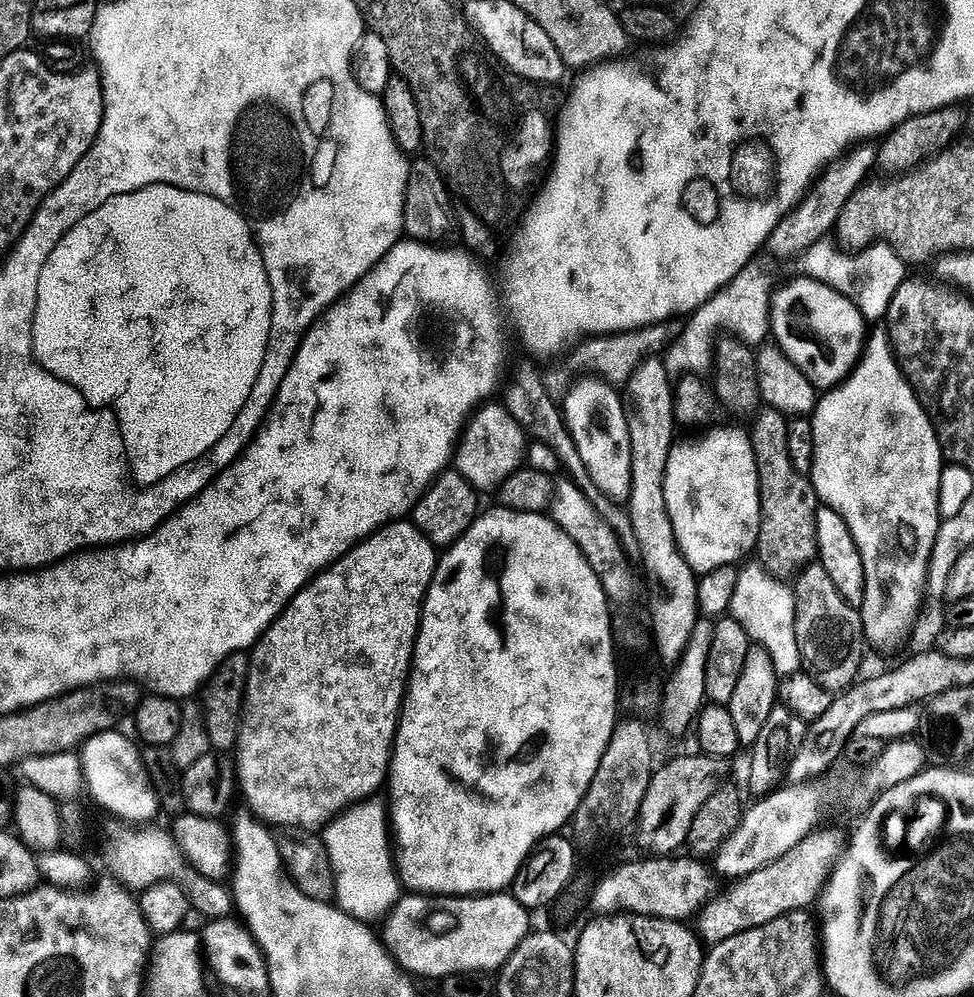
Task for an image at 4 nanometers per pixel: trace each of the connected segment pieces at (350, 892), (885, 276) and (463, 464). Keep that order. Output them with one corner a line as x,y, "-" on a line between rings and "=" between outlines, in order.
368,798
352,805
322,832
336,875
335,903
346,915
365,922
387,917
402,899
402,885
390,843
390,816
385,805
383,808
378,801
=
823,240
805,253
802,263
807,277
828,285
844,297
855,301
860,312
870,322
880,322
887,317
890,302
893,301
898,286
904,284
908,278
908,266
904,260
892,247
882,243
850,255
835,247
833,243
=
487,403
467,425
462,443
454,456
455,471
461,472
481,494
495,493
516,472
525,467
530,436
503,403

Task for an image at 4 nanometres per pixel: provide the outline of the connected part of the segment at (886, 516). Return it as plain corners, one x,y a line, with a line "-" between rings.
876,326
871,329
870,335
866,340
864,354
855,372
844,381
843,384
825,391
819,397
816,409
812,412
810,419
814,430
814,466
810,477
813,488
816,489
817,497
827,507
833,508
840,513
840,517
846,522
858,550
862,554
862,566
866,570
866,590
864,591
864,606
862,615
864,618
864,634
869,645
876,648
896,648
904,639
906,641
913,635
916,621
922,611
922,605
926,600
926,589
928,587
928,563
934,550
934,542
938,538
938,530
941,526
940,507
938,506
938,494
940,493
940,483
942,474
946,467
944,451
940,448
940,443
936,437
936,431
932,425
932,419
920,405
916,392
908,384
904,373
900,371
895,355
892,351
892,344
888,341
888,329
884,326

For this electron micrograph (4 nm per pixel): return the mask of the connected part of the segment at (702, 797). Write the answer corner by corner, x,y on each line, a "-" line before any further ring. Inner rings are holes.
676,758
653,773
646,798
640,807
640,818
636,823
640,847
650,846
655,850
653,853
658,856
672,856
687,845
694,818
724,782
720,777
712,776
710,769
702,767
703,759
698,758

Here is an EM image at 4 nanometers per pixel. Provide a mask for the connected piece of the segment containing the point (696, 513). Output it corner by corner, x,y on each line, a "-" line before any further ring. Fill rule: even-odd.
716,428
697,440
682,440
673,443
664,487
666,506
680,552
697,574
713,572
727,564
739,565
748,558
743,556
756,552
756,539
760,533
760,479
751,435
736,428

